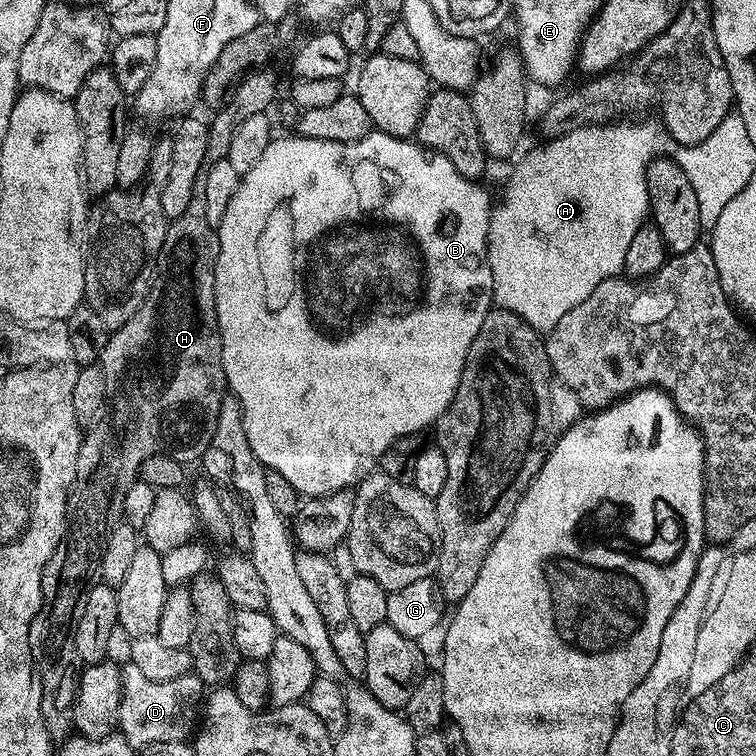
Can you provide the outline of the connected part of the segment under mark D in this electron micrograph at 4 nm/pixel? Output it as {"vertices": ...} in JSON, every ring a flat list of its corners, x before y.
{"vertices":[[131,662,125,663,122,668,119,735,126,738,126,742,133,750,140,748,148,750,161,744,187,741,197,727,198,713,201,711,205,696,206,685,195,674,179,676,166,682,154,682,154,678,146,678,146,674,138,670,138,666]]}

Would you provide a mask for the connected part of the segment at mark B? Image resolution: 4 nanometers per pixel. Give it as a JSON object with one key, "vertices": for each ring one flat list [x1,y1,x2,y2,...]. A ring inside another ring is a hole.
{"vertices":[[371,131,361,140,355,140,347,144,346,142,326,142,318,138,306,138,299,134,284,134,281,138,272,139,266,146,266,151,262,153,262,158,250,166,248,172,243,173,240,178,238,190,234,190,234,198,230,198,230,206,226,206,226,214,222,214,218,225,218,235,220,237,220,249,216,259,216,281,214,282,214,298,216,299,216,321,220,327,220,349,222,350,222,366,224,367,224,377,228,379,228,388,231,395,236,397,240,404,240,413,244,419,244,429,246,430,246,442,250,442,250,450,270,472,277,472,294,486,294,490,304,498,323,498,331,496,333,492,340,492,344,489,351,489,359,485,365,476,377,471,382,454,398,438,403,436,415,436,423,433,423,428,431,429,440,415,450,406,454,394,458,390,458,382,462,378,462,370,468,361,468,351,478,338,478,330,482,330,482,322,486,314,494,307,492,299,492,271,488,261,488,227,494,207,494,200,488,197,486,189,480,182,466,178,454,170,450,163,450,158,446,158,441,152,425,150,419,143,408,138,399,136,388,136,384,132]]}

